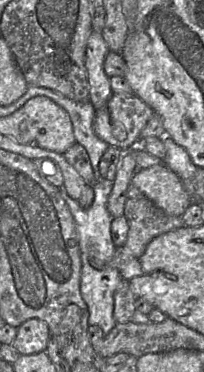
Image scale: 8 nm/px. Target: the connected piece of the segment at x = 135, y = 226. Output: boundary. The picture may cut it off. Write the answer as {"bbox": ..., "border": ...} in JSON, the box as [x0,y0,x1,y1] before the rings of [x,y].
{"bbox":[123,183,185,259],"border":[[[132,183],[127,192],[124,216],[129,230],[123,249],[136,259],[155,237],[185,226],[182,216],[167,214]]]}

